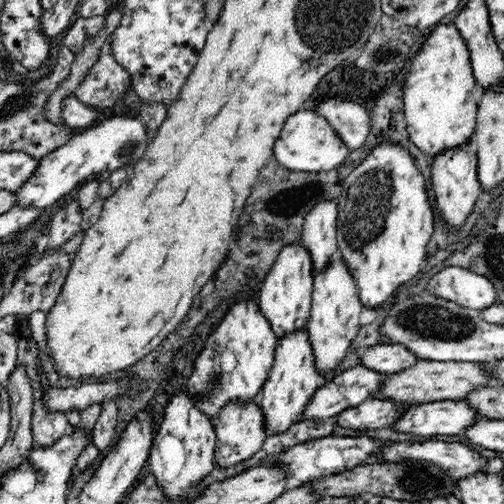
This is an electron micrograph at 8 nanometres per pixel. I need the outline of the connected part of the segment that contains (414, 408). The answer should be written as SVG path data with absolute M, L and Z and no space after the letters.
M464 399L440 400L410 405L392 427L398 432L412 432L424 437L437 434L454 436L466 432L480 418L483 417Z

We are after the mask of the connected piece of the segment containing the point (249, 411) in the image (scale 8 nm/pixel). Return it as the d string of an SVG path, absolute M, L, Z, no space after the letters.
M228 404L222 409L215 420L216 450L215 463L219 468L234 468L246 460L250 460L264 444L266 431L264 431L264 415L262 409L252 404Z

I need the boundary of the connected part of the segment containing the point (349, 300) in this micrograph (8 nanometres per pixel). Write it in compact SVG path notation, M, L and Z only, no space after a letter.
M342 258L335 259L322 272L313 276L311 310L305 330L315 357L315 368L322 376L334 371L350 352L351 343L361 328L358 318L362 308L356 281Z

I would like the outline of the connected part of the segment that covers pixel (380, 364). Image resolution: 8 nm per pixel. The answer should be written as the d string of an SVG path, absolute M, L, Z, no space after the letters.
M391 342L363 349L361 357L364 367L386 376L408 370L420 362L420 359L410 351L410 348Z

